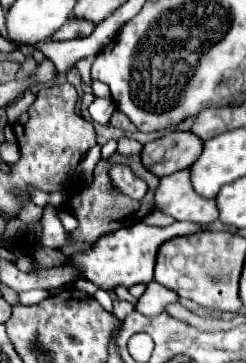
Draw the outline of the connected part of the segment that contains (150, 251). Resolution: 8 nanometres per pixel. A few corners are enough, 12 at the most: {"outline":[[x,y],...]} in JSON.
{"outline":[[188,221],[106,233],[68,257],[104,291],[154,277],[160,243],[202,229]]}

